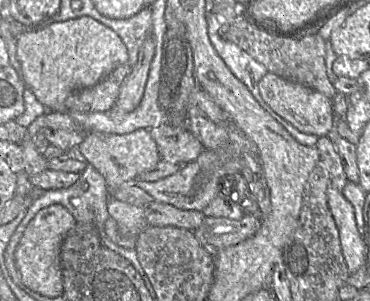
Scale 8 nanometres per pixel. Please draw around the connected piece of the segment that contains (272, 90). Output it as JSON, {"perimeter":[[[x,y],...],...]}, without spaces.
{"perimeter":[[[268,72],[259,82],[259,92],[274,112],[300,132],[318,137],[332,133],[334,129],[332,100],[322,93],[271,72]]]}

